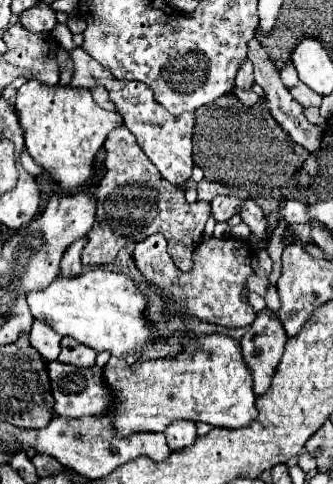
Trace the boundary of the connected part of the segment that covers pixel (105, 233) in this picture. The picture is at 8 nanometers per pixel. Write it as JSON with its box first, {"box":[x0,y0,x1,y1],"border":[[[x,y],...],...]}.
{"box":[82,125,210,273],"border":[[[122,125],[114,129],[104,143],[106,175],[92,191],[96,197],[96,223],[88,233],[86,249],[82,249],[84,265],[106,265],[116,259],[122,247],[146,239],[152,233],[162,233],[168,241],[168,253],[174,265],[188,273],[192,269],[192,253],[202,243],[202,231],[210,217],[210,203],[186,203],[184,191],[160,177],[148,157],[138,149],[132,133]]]}

